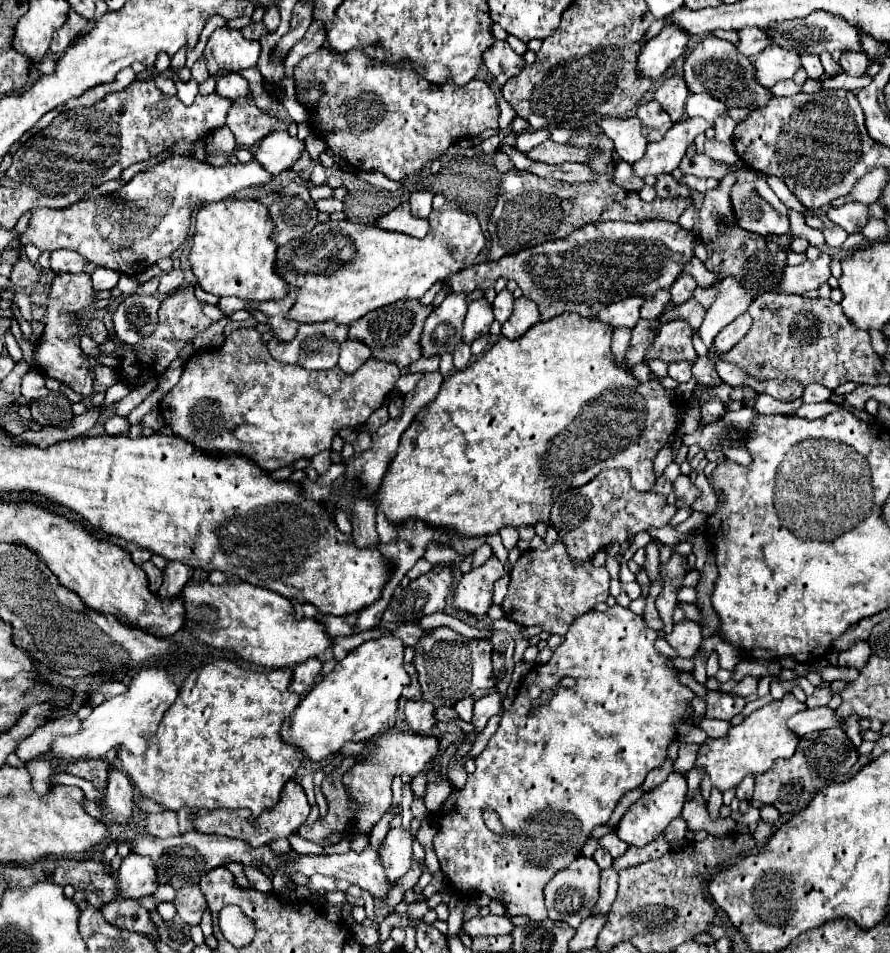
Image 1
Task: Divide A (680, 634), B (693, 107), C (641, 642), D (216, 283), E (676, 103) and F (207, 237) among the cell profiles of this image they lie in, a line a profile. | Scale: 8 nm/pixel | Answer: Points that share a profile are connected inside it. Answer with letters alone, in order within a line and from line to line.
A
B
C
D F
E

